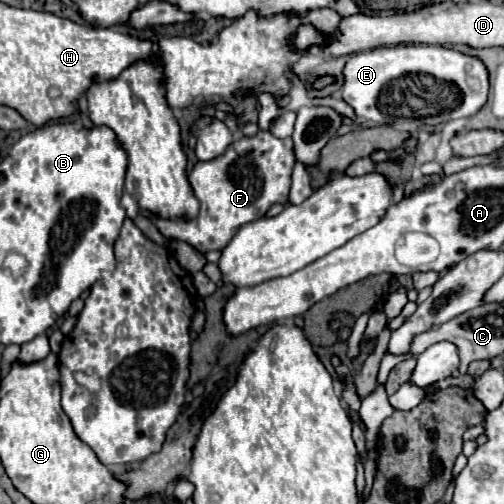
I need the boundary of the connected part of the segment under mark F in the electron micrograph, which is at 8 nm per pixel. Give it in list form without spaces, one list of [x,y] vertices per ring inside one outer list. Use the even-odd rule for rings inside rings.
[[[260,130],[254,136],[244,136],[232,142],[224,154],[206,162],[198,160],[194,164],[188,174],[188,182],[200,202],[200,220],[198,216],[180,216],[170,220],[146,210],[140,210],[140,214],[150,218],[160,234],[164,234],[168,240],[186,242],[202,254],[208,250],[222,250],[242,224],[264,218],[272,204],[284,204],[288,200],[294,164],[296,160],[292,138],[280,140],[268,130]]]

